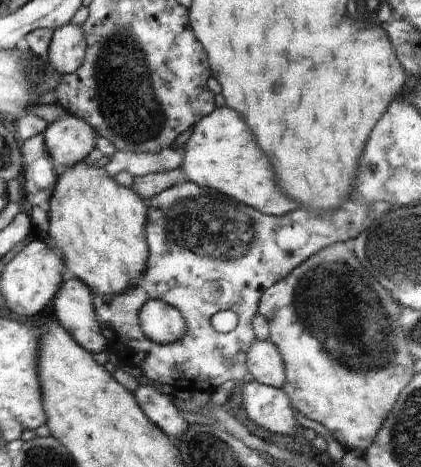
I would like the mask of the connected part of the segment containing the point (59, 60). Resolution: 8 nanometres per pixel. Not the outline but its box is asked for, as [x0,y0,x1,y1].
[47,22,86,76]

